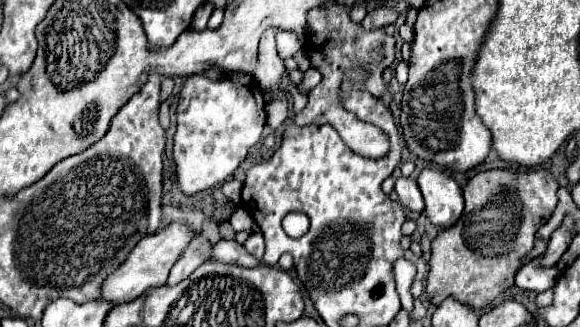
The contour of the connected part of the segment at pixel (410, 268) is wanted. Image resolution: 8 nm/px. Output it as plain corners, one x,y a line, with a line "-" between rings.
398,258
394,262
394,280
396,280
396,290
400,294
400,300
402,300
402,308
404,310
412,310
412,296
410,296
410,284
414,280
414,274
416,274
416,266
406,260
406,258

